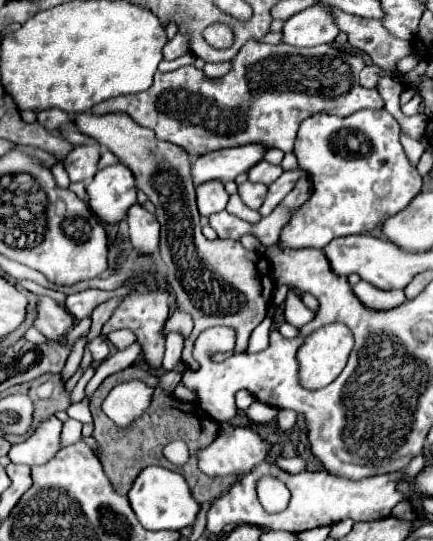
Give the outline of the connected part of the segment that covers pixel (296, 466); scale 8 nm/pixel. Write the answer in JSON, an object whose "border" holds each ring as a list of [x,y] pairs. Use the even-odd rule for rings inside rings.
{"border":[[[279,457],[279,459],[275,461],[275,465],[277,465],[277,467],[281,467],[283,471],[287,471],[287,473],[299,473],[299,471],[303,471],[303,469],[305,469],[305,463],[303,463],[303,459],[301,459],[301,457],[293,457],[293,459]]]}

